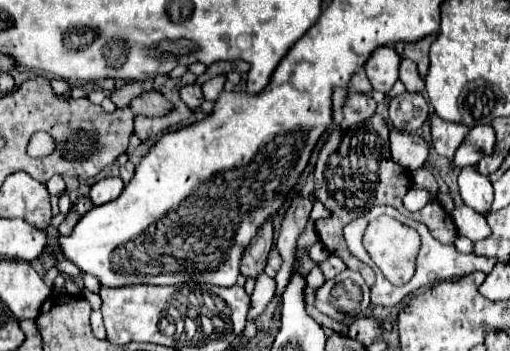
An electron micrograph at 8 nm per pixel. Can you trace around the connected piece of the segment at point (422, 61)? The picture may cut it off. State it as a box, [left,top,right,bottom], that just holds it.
[394,35,436,77]

